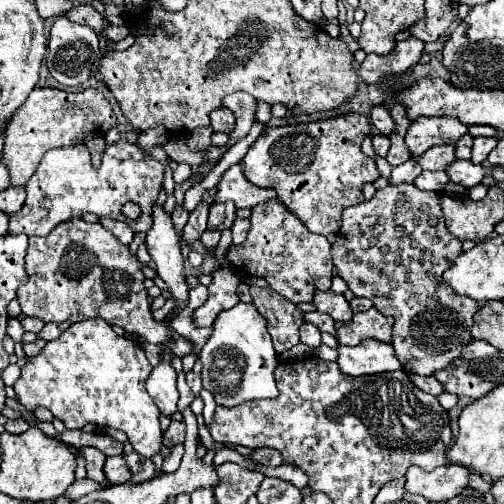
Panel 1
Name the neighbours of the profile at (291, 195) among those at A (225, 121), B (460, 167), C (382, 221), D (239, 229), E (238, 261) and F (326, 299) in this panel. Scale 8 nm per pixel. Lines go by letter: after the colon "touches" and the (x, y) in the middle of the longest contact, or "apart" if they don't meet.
A: apart
B: apart
C: touches (345, 209)
D: apart
E: touches (299, 218)
F: apart

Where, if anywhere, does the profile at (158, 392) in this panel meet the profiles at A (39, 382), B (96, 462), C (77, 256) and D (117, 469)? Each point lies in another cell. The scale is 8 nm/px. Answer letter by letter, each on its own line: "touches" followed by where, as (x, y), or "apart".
A: touches (149, 393)
B: apart
C: touches (170, 348)
D: apart

